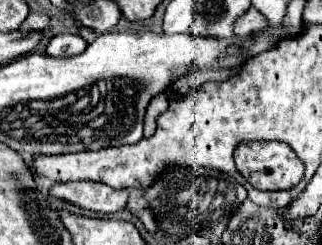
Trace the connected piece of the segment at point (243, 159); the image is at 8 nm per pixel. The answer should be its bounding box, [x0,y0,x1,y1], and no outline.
[235,142,303,190]

